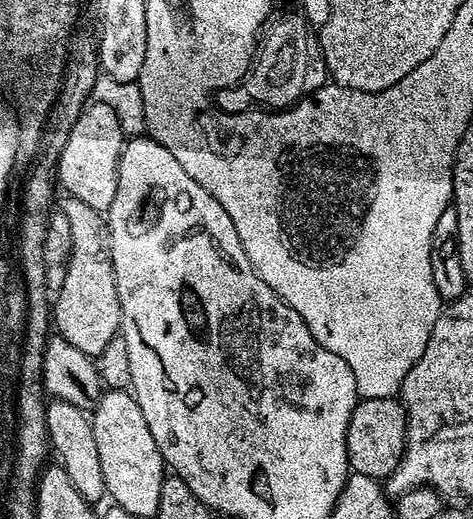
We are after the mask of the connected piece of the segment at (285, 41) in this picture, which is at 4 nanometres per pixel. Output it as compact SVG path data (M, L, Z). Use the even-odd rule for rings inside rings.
M312 25L301 27L299 38L260 39L251 65L244 79L243 87L254 98L254 103L265 108L289 108L313 93L326 83L325 57L321 55L318 35Z

